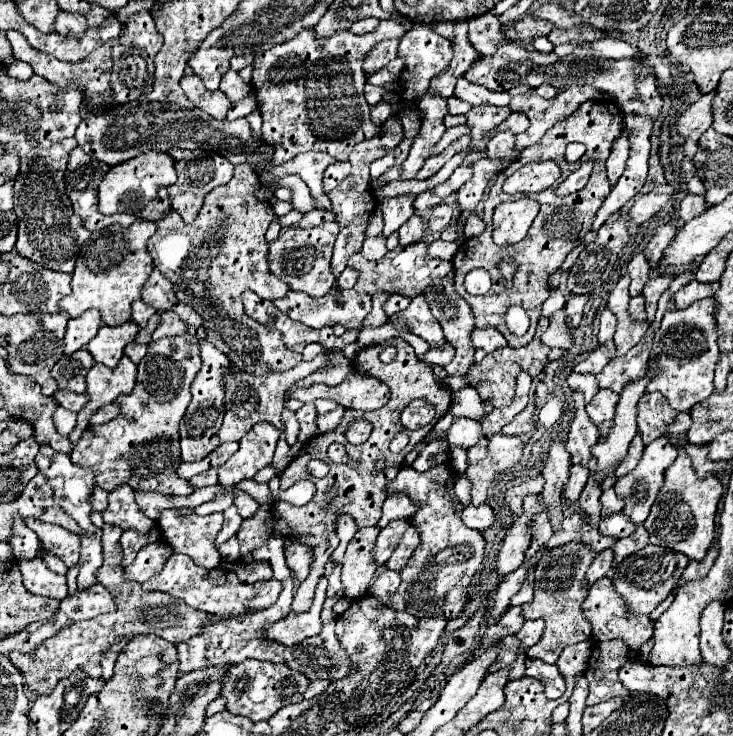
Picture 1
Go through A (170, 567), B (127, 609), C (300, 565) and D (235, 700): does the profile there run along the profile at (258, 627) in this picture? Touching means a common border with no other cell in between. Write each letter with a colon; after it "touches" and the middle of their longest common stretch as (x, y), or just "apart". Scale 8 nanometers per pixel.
A: touches (262, 609)
B: touches (199, 632)
C: touches (284, 557)
D: touches (238, 662)

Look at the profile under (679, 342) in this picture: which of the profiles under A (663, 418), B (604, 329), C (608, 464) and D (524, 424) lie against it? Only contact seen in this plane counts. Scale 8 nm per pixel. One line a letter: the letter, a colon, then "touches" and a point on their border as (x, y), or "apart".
A: touches (665, 397)
B: apart
C: touches (654, 373)
D: apart

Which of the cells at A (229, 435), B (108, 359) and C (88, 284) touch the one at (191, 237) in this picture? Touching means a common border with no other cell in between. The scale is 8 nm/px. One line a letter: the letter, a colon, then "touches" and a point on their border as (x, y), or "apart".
A: touches (267, 370)
B: apart
C: touches (147, 246)

